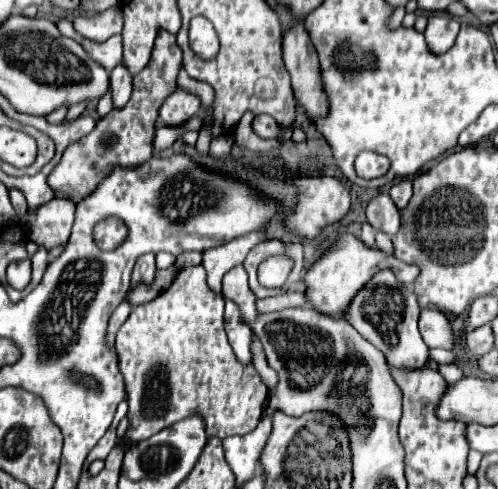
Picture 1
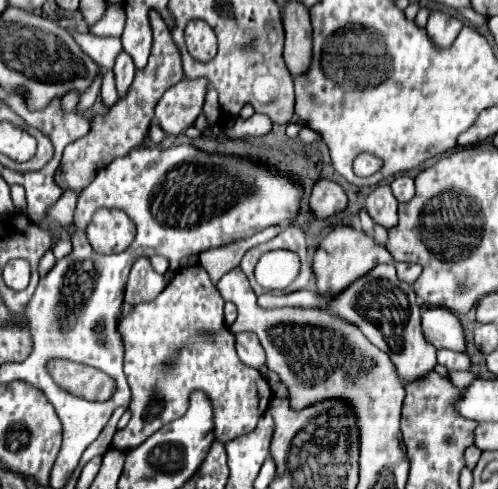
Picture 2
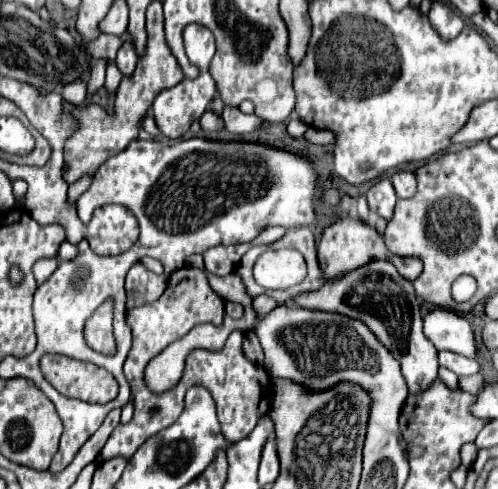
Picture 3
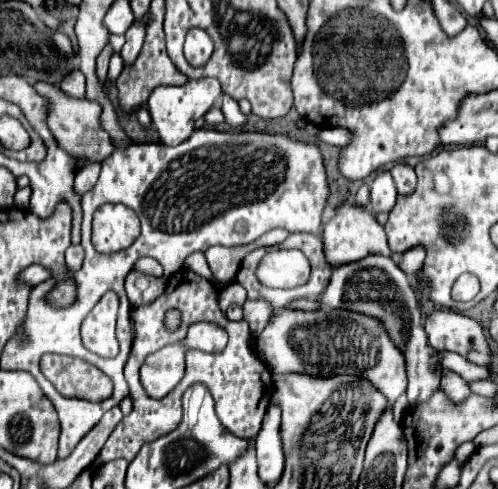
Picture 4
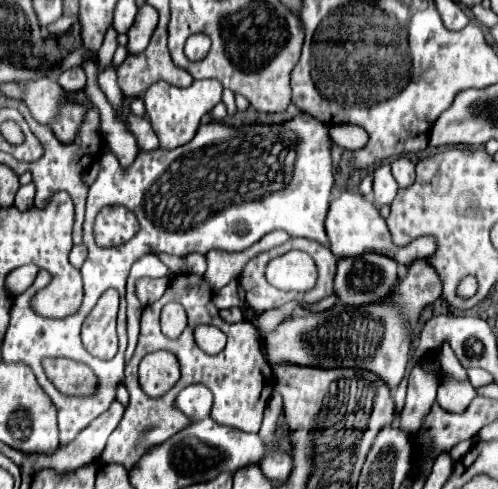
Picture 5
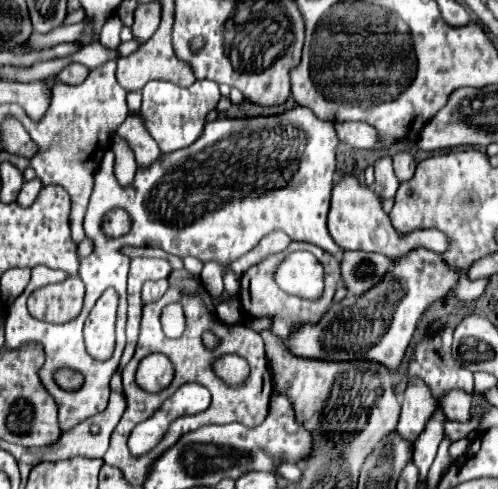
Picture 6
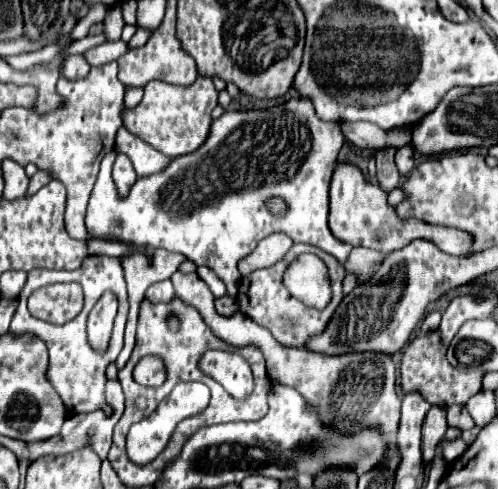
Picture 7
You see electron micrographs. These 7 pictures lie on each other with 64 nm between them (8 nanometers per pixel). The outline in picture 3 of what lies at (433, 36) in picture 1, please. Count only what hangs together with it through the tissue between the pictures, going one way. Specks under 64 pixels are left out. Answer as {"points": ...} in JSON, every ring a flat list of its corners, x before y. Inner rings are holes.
{"points":[[434,2,432,8,430,8,430,14,428,14,428,20,432,24,432,28,446,40,452,40,456,38,462,28,464,28,464,20,454,14,448,6,440,4,440,2]]}

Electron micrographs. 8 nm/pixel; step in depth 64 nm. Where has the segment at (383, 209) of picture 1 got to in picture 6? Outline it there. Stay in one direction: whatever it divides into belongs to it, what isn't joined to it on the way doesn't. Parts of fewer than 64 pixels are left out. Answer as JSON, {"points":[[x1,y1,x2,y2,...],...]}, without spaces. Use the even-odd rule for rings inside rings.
{"points":[[374,164,374,174,376,174,376,194,384,200,384,198,394,198,400,182,394,176,394,168,392,164]]}

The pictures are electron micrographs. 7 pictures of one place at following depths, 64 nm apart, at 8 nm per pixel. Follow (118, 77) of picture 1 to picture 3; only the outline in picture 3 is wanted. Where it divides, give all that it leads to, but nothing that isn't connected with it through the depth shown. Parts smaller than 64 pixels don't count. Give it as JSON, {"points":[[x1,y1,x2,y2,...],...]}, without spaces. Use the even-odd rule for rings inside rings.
{"points":[[124,42,122,48,118,50,118,56,116,56,116,66,118,66,118,70,122,72,122,76,128,78,128,76,134,72,136,62,138,62,138,56,136,56,132,44,130,44,130,42]]}

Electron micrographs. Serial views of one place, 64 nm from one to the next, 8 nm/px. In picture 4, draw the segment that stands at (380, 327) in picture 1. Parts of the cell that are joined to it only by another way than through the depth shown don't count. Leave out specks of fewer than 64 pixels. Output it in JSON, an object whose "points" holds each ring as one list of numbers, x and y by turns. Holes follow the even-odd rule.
{"points":[[366,256,360,262,340,266,332,270,330,284,320,296,322,308,344,308,360,314,368,314,374,320,384,324,390,340,404,352,406,374,408,374,408,402,424,402,440,386,442,366,438,362,438,352,432,350,426,342,426,332,422,328,422,316,418,306,418,296,410,278,386,256],[246,300,244,302,244,320,248,322,254,338,257,338,268,324,272,310,274,308,268,304,268,300]]}

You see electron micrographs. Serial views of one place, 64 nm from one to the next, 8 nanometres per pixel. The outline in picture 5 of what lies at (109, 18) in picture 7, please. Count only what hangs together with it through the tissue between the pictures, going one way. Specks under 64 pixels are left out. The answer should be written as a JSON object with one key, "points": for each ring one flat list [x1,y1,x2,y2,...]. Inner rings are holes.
{"points":[[108,28,106,38,104,38,104,44,102,44,100,52,98,52,98,70,100,70,100,72,108,68,108,64,110,64,110,60,112,60,114,52,116,52,116,48,118,48,116,36,118,36,118,34,114,32,114,28]]}

